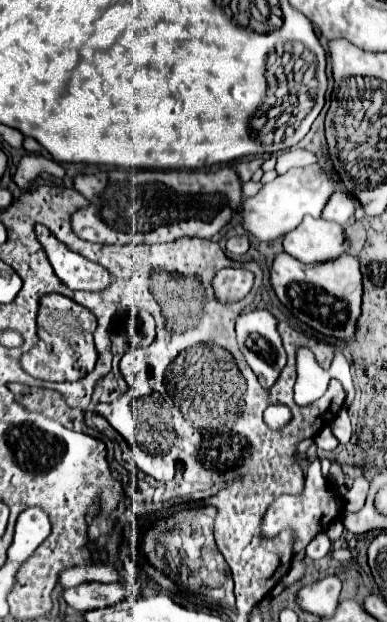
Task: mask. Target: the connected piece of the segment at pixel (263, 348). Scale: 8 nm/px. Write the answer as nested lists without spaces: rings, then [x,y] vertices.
[[[267,310],[243,312],[237,318],[237,344],[239,344],[239,350],[243,352],[247,364],[251,366],[251,370],[259,378],[259,384],[269,388],[277,380],[277,376],[281,374],[281,370],[285,366],[285,350],[281,344],[281,336],[277,332],[275,316]]]

